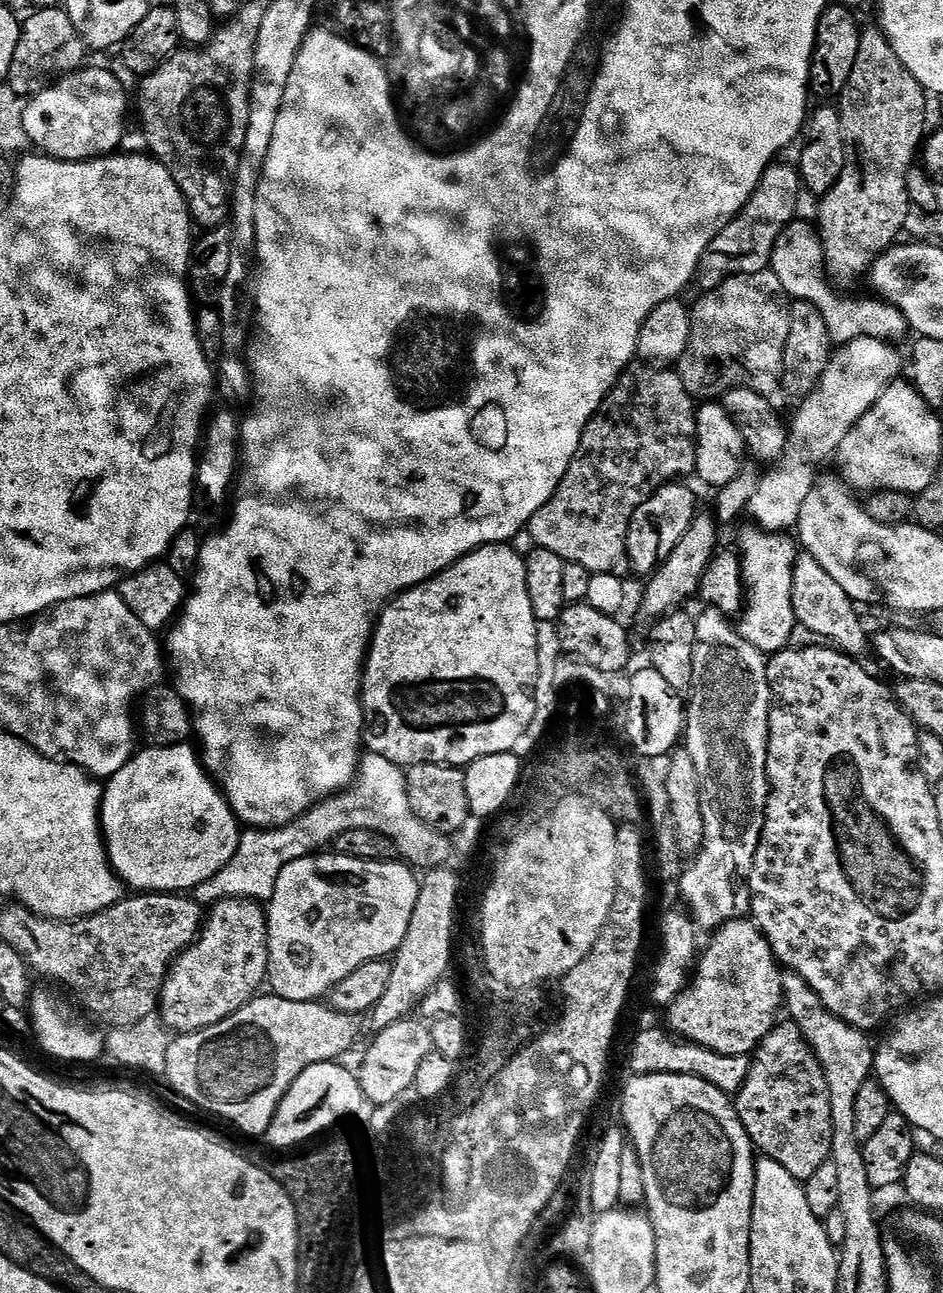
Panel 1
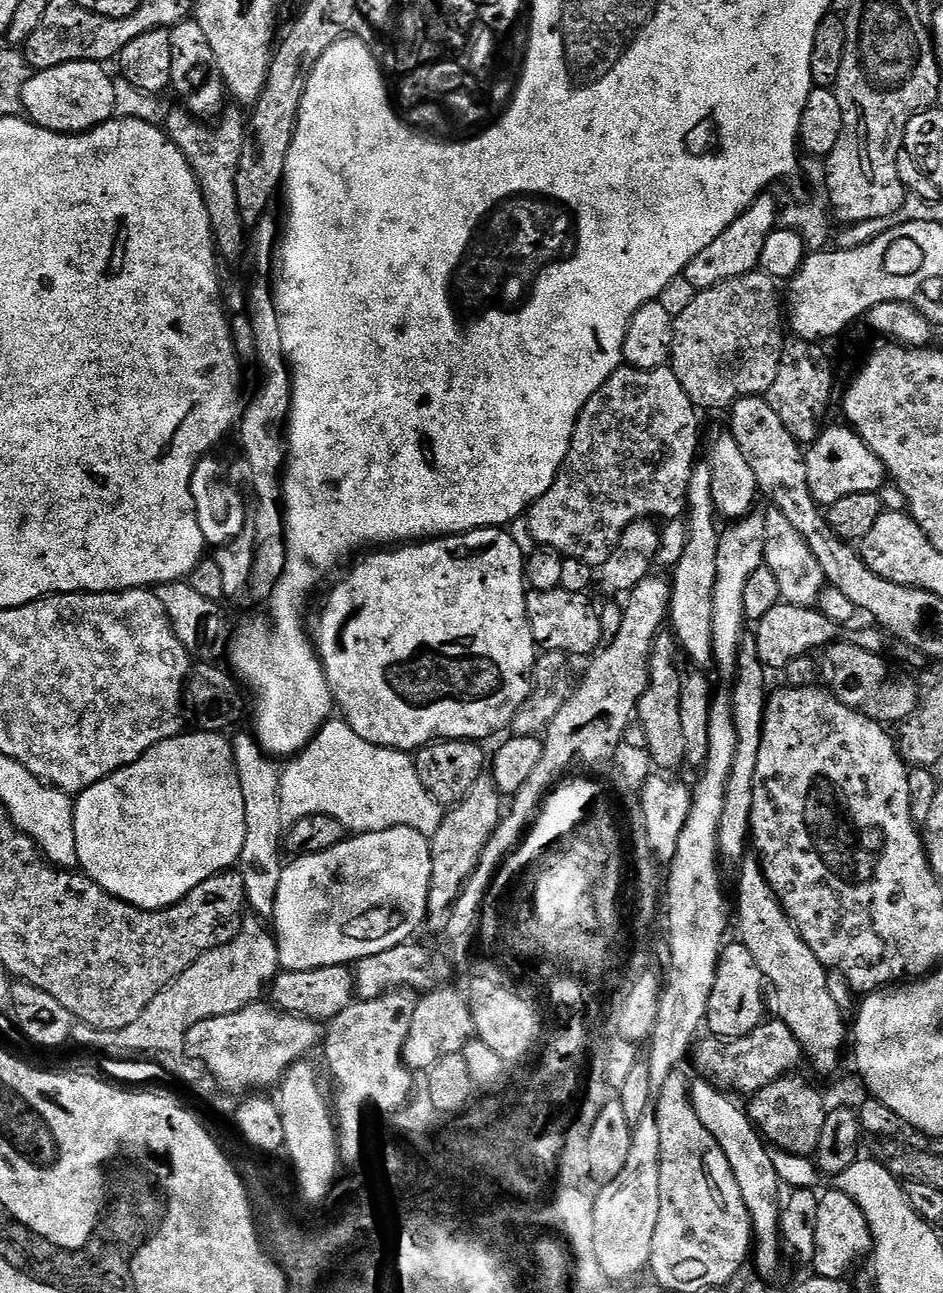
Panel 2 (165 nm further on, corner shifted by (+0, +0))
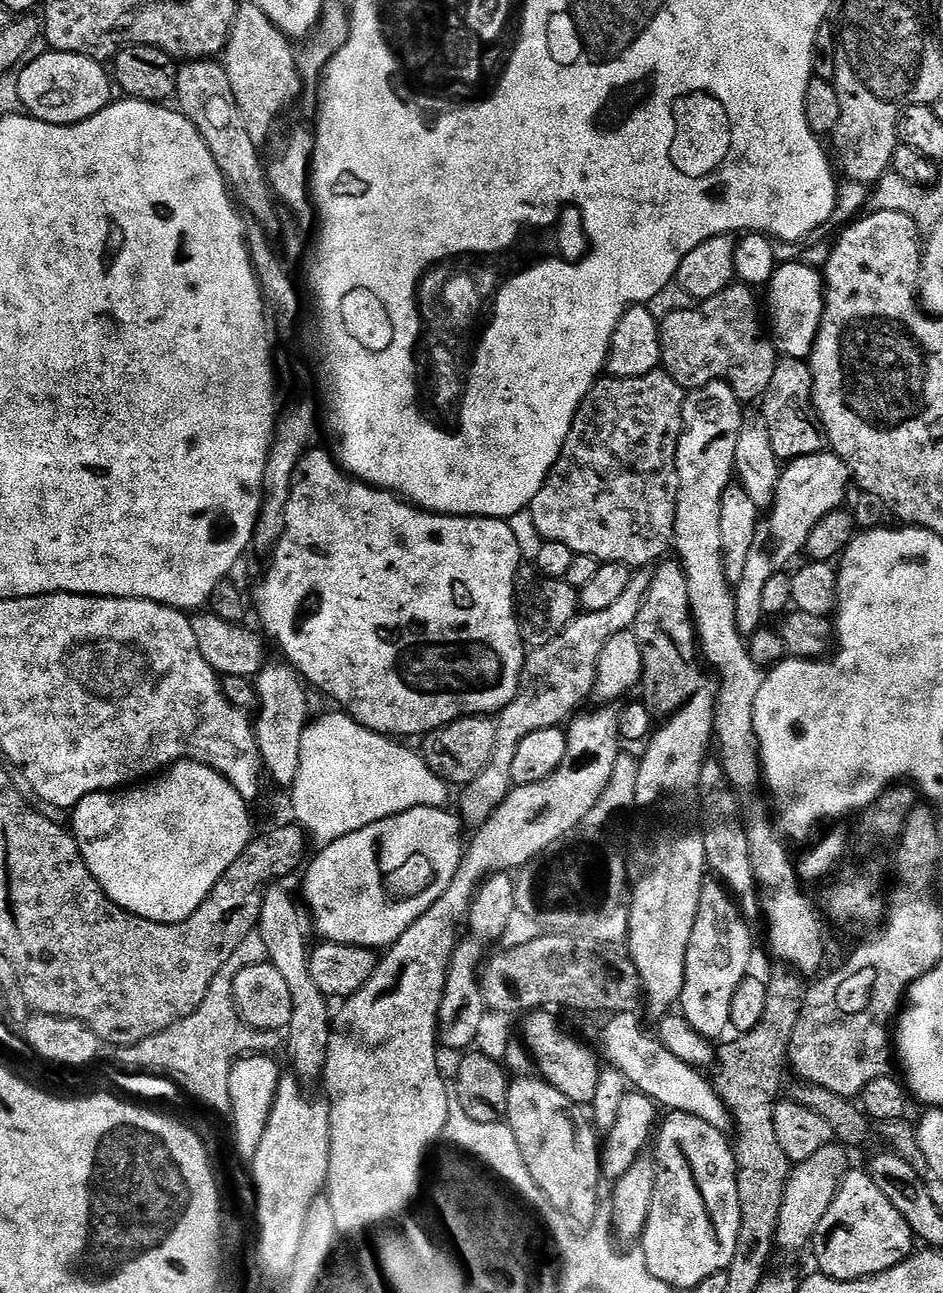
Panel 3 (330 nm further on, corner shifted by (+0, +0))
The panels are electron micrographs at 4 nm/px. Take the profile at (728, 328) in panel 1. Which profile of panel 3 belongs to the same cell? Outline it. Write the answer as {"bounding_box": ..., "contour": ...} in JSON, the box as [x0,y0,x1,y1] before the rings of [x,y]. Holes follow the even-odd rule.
{"bounding_box":[659,282,778,402],"contour":[[[733,282],[718,294],[714,294],[714,298],[701,300],[692,306],[696,308],[672,312],[665,320],[663,318],[659,321],[662,368],[668,372],[670,378],[674,378],[674,382],[678,382],[678,386],[691,390],[715,380],[725,380],[741,402],[759,401],[763,397],[766,386],[770,386],[770,378],[774,378],[778,349],[769,337],[768,340],[764,337],[766,324],[762,319],[761,305],[760,308],[756,305],[755,294],[757,293],[747,284]]]}

